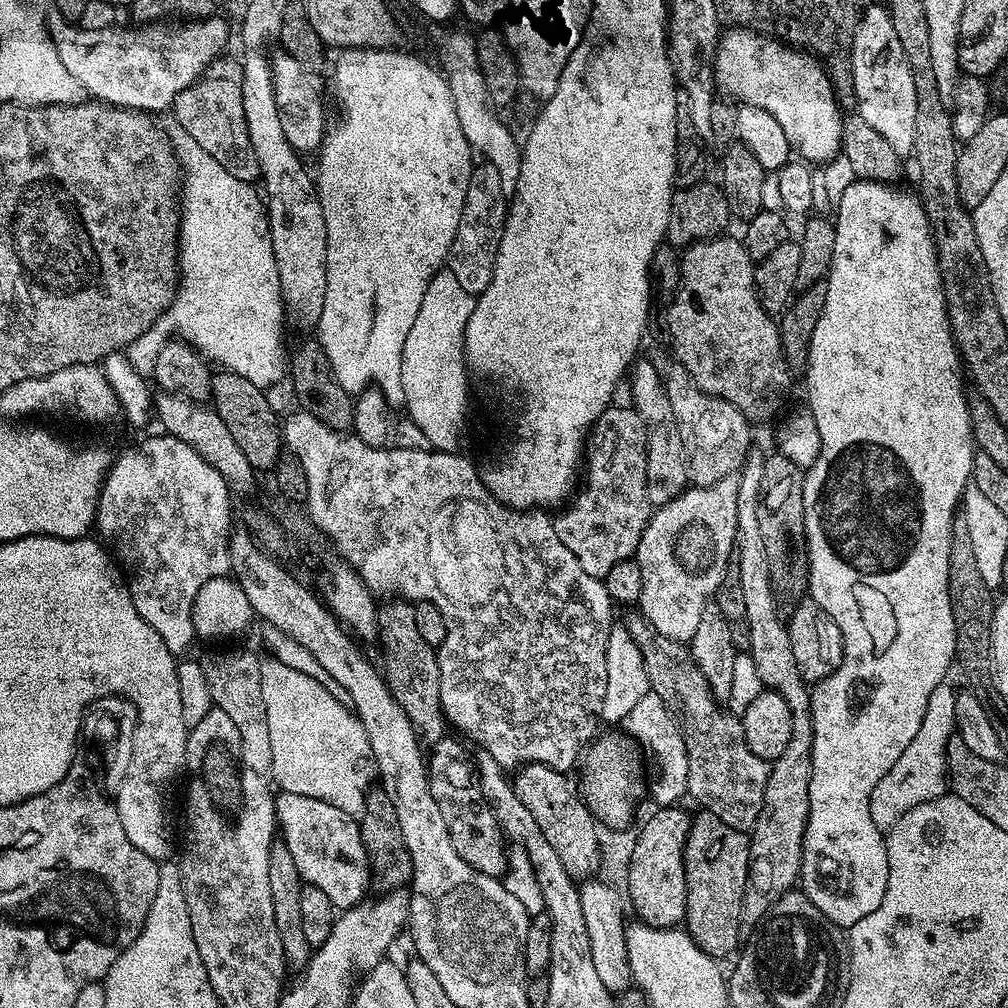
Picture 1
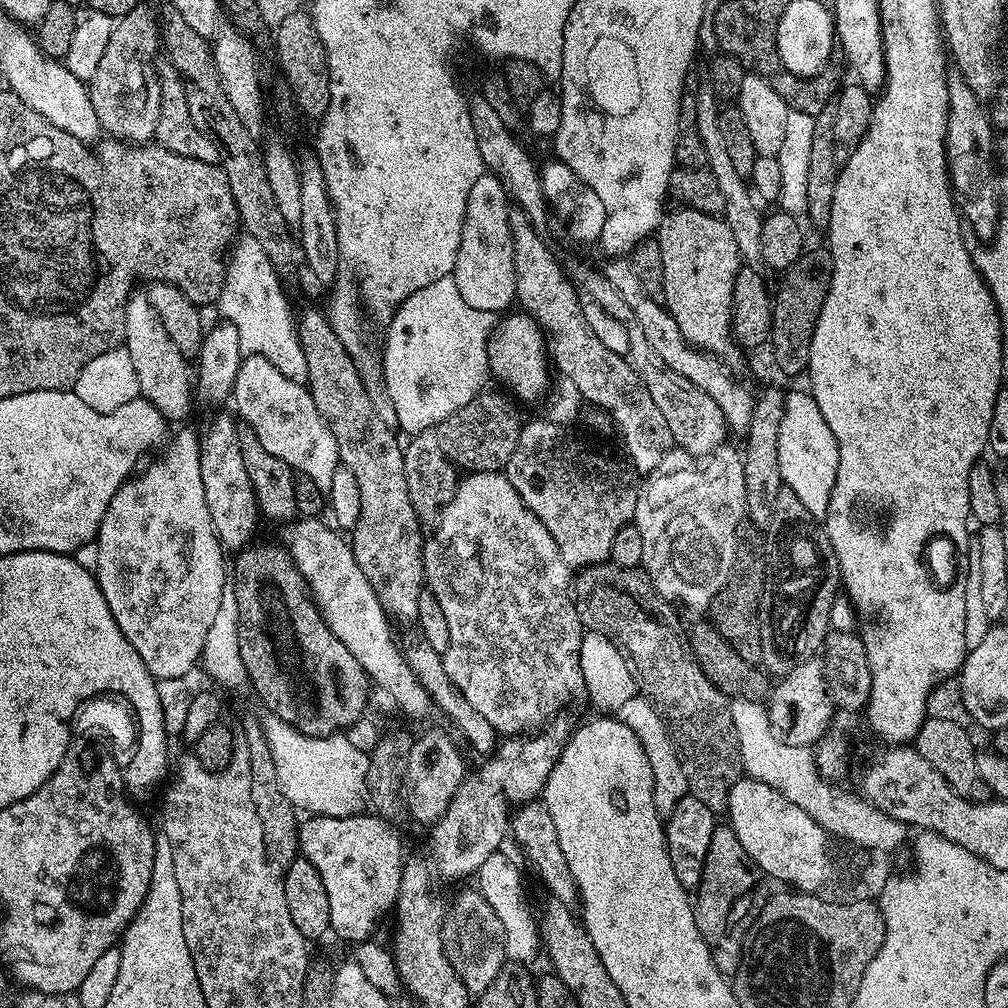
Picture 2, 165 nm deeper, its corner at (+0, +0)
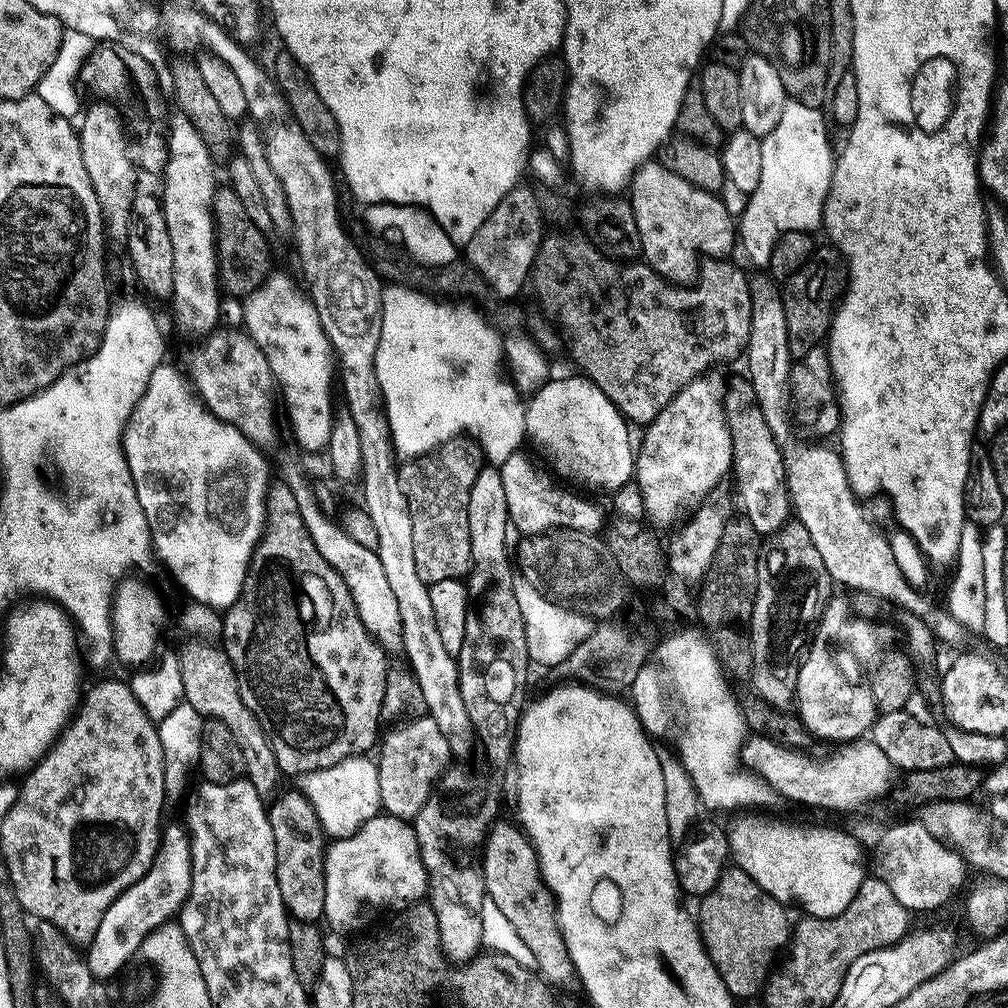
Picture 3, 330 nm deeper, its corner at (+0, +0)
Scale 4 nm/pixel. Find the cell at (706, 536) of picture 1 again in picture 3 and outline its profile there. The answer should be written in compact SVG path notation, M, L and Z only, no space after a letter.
M708 370L696 376L684 389L667 404L643 429L644 441L639 441L638 451L635 453L636 471L634 482L640 488L644 499L644 511L647 519L656 524L672 524L680 516L683 508L704 502L708 495L716 488L716 483L729 475L732 468L732 436L728 426L728 419L724 415L724 396L726 380Z

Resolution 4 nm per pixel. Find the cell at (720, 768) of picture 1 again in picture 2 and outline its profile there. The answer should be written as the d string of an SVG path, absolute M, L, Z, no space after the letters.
M611 562L579 569L572 582L572 594L576 613L585 629L600 632L621 653L637 689L647 697L666 725L671 743L676 746L676 756L680 759L679 771L686 778L690 795L698 798L698 802L706 802L712 812L723 813L728 806L730 788L742 776L740 741L736 735L736 724L731 721L729 697L715 688L703 673L689 644L689 633L684 624L680 625L681 613L656 594L647 576L637 569L620 568Z

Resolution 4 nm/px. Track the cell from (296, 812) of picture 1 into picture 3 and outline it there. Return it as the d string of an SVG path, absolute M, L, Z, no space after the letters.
M381 814L370 818L354 835L347 836L341 840L332 840L327 845L324 854L324 873L326 874L326 906L324 907L324 920L331 931L341 934L347 933L347 928L352 928L371 908L392 908L391 910L403 910L411 904L419 904L428 894L428 876L426 866L422 862L422 854L419 853L418 838L415 837L413 825L407 820L399 820L387 814Z

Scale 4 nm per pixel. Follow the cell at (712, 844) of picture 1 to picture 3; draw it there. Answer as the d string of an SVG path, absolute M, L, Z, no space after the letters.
M735 866L725 867L714 890L704 895L699 904L700 941L722 982L726 982L726 990L734 998L755 997L763 989L778 953L791 937L793 925L788 924L789 909Z

